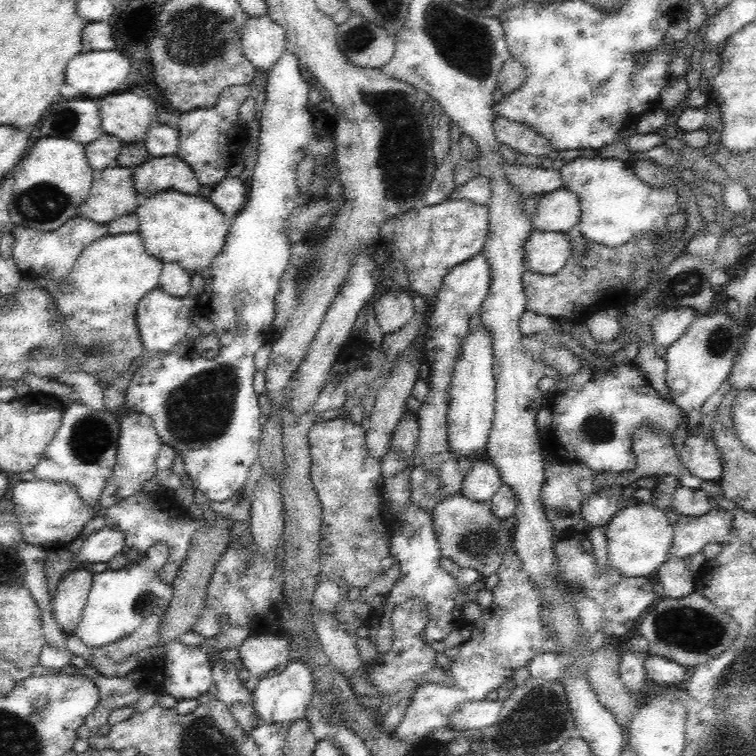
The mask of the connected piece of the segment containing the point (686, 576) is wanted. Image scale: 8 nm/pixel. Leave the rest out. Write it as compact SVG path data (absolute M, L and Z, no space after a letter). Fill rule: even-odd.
M667 558L660 568L656 571L655 580L663 586L663 595L670 598L684 598L696 588L694 580L696 574L690 570L689 564L686 564L681 558Z

